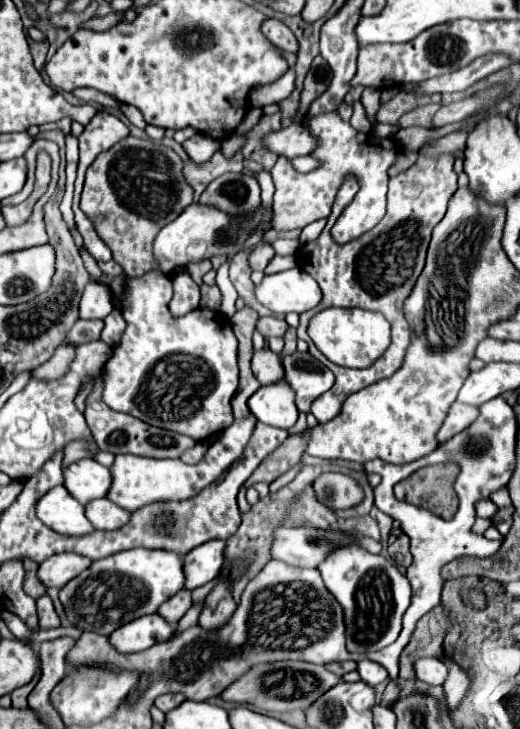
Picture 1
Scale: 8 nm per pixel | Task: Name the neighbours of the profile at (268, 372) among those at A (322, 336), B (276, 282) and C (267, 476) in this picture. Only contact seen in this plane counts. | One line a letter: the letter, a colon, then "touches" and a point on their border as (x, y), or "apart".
A: apart
B: apart
C: apart

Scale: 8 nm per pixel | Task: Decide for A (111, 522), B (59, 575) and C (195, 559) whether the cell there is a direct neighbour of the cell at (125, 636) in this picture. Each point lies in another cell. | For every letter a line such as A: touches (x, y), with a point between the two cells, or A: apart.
A: apart
B: apart
C: apart

